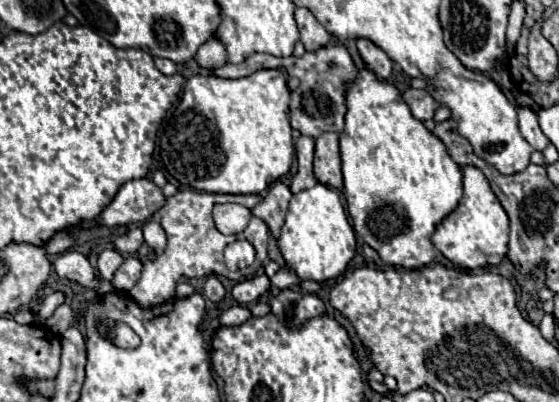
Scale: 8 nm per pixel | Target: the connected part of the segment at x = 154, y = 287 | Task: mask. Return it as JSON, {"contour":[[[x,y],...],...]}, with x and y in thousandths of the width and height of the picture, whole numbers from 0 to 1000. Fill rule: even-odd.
{"contour":[[[349,470],[320,475],[317,485],[299,490],[295,510],[274,530],[274,545],[299,580],[299,614],[295,614],[292,634],[277,639],[267,659],[256,659],[252,694],[231,724],[234,744],[249,764],[277,764],[277,759],[299,754],[299,749],[306,749],[313,739],[313,709],[317,709],[317,699],[324,689],[345,694],[345,689],[370,689],[370,684],[399,684],[399,689],[428,699],[428,694],[456,684],[456,674],[478,644],[481,570],[478,570],[474,550],[463,545],[463,540],[449,540],[449,550],[445,550],[445,560],[442,560],[442,570],[435,580],[406,590],[406,585],[388,575],[388,565],[381,555],[381,540],[377,540],[377,520],[381,520],[385,505],[428,505],[428,510],[438,510],[438,515],[453,520],[467,500],[470,500],[467,485],[385,485],[385,480],[360,480],[360,475],[349,475]],[[424,595],[442,595],[456,614],[460,644],[442,674],[413,679],[399,654],[399,619],[403,619],[403,609],[410,609],[410,604],[417,604]]]}

